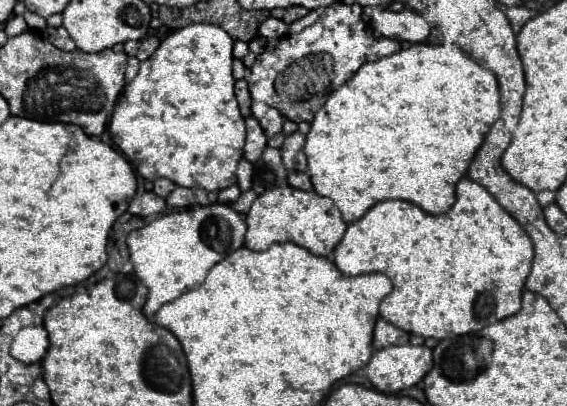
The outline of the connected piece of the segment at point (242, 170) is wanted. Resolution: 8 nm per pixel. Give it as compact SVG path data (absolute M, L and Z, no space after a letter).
M240 159L236 177L238 177L240 191L248 191L252 187L252 163L248 159Z

